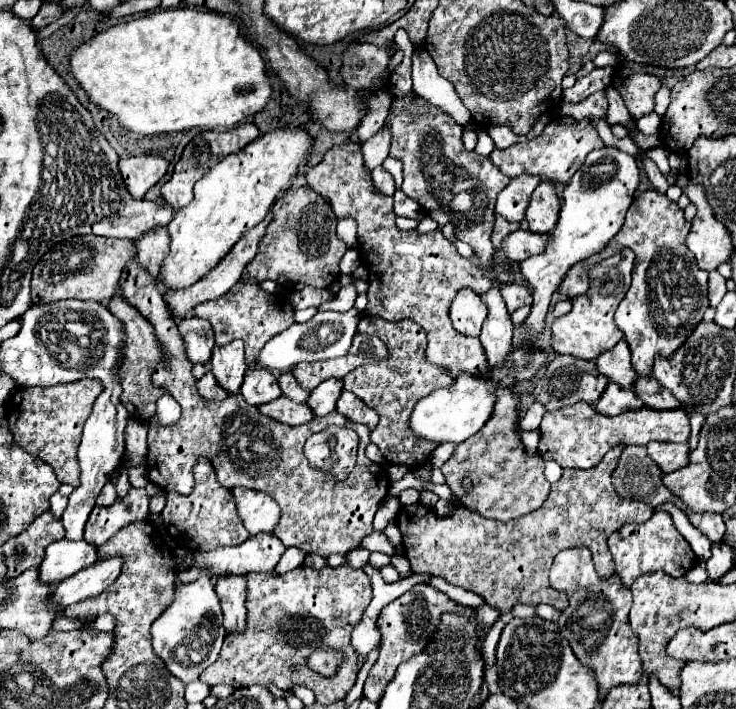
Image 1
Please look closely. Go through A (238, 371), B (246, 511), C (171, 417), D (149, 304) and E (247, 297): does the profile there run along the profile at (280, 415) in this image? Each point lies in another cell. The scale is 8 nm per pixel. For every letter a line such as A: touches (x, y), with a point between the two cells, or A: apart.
A: apart
B: apart
C: apart
D: touches (282, 422)
E: apart

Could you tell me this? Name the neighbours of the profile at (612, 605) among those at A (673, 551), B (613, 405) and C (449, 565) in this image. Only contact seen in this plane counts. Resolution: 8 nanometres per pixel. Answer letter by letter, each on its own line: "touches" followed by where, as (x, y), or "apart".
A: touches (621, 581)
B: apart
C: touches (564, 590)

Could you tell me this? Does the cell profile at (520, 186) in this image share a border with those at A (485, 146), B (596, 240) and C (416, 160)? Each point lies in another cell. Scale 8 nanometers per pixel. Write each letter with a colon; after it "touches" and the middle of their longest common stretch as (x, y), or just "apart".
A: apart
B: apart
C: touches (498, 194)

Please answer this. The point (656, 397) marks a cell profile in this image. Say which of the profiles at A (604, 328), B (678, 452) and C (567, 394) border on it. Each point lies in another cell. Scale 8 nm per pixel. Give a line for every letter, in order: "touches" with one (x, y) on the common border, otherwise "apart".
A: apart
B: apart
C: apart

